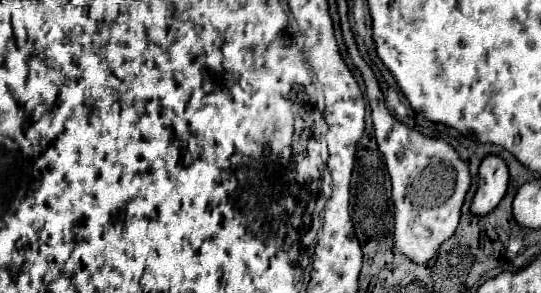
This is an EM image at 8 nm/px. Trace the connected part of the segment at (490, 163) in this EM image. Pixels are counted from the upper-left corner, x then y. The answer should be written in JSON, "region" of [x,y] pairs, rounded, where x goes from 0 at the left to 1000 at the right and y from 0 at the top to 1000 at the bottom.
{"region":[[[919,532],[893,539],[885,587],[882,587],[882,648],[871,689],[874,737],[900,737],[908,730],[937,648],[937,567]]]}

